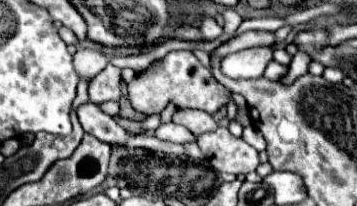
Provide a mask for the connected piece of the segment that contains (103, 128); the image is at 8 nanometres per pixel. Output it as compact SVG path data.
M86 102L78 106L76 114L84 132L100 138L102 142L122 144L122 146L132 146L132 148L146 148L150 152L160 152L164 156L188 156L184 146L180 144L162 142L152 134L128 134L124 128L118 126L118 122L112 116L104 114L100 106L94 102Z

